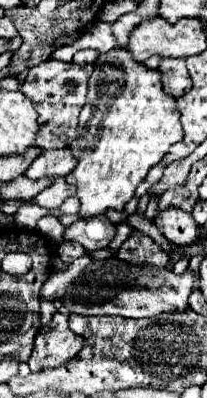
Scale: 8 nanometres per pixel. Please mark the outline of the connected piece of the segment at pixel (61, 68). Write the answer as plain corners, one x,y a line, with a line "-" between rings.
46,60
38,66
30,68
22,92
34,102
34,108
38,112
40,132
36,138
36,146
42,150
54,150
54,148
66,148
76,138
76,126
78,126
78,114
84,106
86,92
88,92
88,74
82,70
82,66
74,62
62,62
62,60

